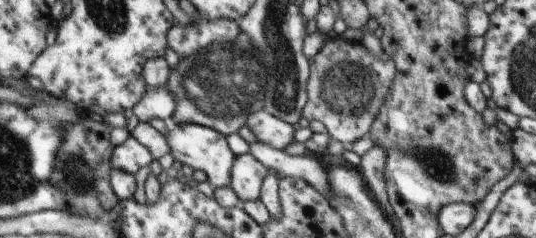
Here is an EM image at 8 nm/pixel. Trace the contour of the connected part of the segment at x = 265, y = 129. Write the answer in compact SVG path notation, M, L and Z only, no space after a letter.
M264 109L251 113L246 126L252 130L259 141L274 149L283 151L289 144L297 142L293 125L275 118Z

